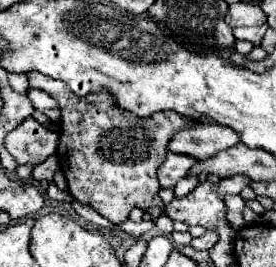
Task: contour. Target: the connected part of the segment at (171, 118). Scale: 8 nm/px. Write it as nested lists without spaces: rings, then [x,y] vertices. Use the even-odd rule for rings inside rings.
[[[89,93],[89,97],[71,97],[69,103],[61,107],[61,125],[59,125],[59,147],[57,157],[61,161],[61,171],[67,177],[69,193],[83,205],[93,207],[111,223],[123,223],[133,207],[147,211],[153,203],[153,197],[159,193],[161,185],[157,181],[157,169],[161,161],[165,161],[169,153],[169,137],[181,129],[191,129],[199,125],[199,121],[185,121],[179,113],[155,113],[153,117],[137,117],[127,109],[121,109],[117,101],[113,101],[111,93]]]

